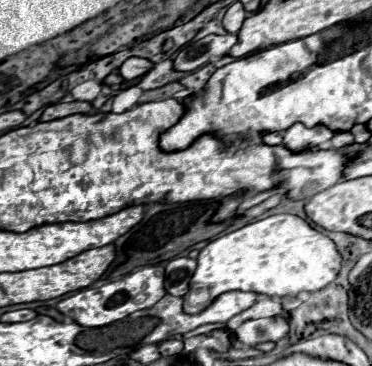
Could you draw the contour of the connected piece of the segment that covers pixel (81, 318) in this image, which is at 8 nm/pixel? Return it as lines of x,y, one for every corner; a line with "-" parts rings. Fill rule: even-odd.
145,266
133,274
129,274
123,280
115,280
115,282
107,282
103,286
91,286
85,290
79,290
75,294
69,294
65,298
59,300
57,310
69,318
73,318
77,324
87,326
87,328
99,328
99,326
107,326
111,322
123,320
129,314
133,314
135,310
143,310
149,306
155,306
167,292
165,292
165,274
163,274
163,266

